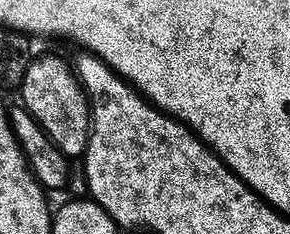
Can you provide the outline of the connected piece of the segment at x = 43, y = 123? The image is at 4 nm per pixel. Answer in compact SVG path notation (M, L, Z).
M56 55L29 62L28 72L18 88L24 107L36 118L35 126L48 135L49 141L69 160L78 160L90 147L92 109L73 64Z

